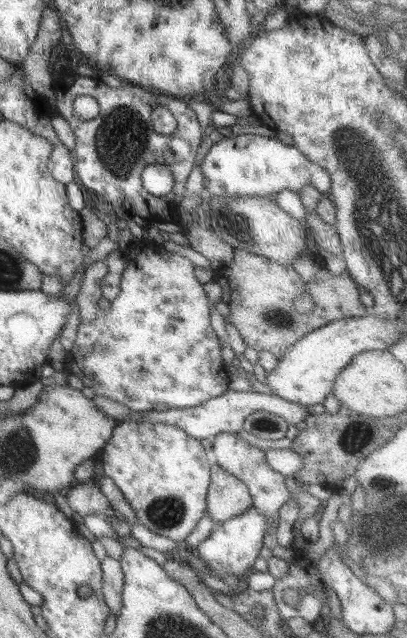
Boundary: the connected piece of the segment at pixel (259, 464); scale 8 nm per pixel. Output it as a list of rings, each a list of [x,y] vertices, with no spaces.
[[[237,433],[218,434],[211,449],[211,456],[221,468],[236,476],[248,488],[253,506],[267,516],[268,529],[264,534],[264,547],[271,550],[277,547],[276,532],[279,522],[279,508],[287,504],[292,496],[292,493],[287,489],[287,485],[285,485],[286,476],[275,472],[266,463],[263,449],[249,445],[249,443],[240,439]]]

